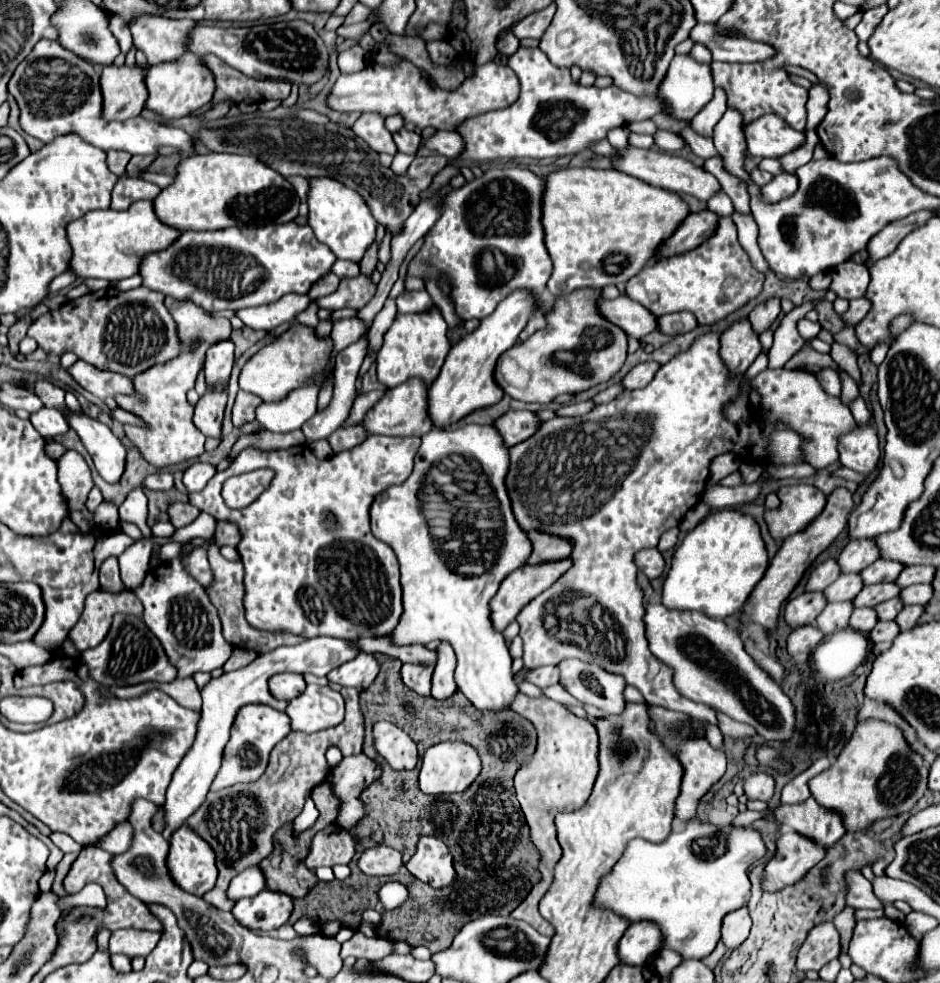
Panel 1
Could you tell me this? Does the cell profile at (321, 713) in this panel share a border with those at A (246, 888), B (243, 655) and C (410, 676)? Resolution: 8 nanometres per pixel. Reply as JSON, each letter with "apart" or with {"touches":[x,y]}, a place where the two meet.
{"A":"apart","B":"apart","C":"apart"}

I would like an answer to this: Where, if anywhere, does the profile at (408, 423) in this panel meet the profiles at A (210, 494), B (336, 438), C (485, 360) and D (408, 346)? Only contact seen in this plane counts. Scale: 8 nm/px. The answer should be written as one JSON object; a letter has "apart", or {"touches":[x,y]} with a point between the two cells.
{"A":{"touches":[394,436]},"B":{"touches":[364,427]},"C":{"touches":[428,407]},"D":{"touches":[407,380]}}

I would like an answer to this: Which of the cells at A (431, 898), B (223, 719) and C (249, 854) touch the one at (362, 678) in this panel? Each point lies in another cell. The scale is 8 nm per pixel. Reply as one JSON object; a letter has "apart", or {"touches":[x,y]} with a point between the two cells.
{"A":{"touches":[376,675]},"B":{"touches":[342,663]},"C":{"touches":[352,687]}}

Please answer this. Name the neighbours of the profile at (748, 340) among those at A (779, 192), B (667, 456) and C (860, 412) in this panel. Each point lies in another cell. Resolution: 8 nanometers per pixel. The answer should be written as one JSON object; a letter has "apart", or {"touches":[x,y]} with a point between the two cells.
{"A":"apart","B":{"touches":[724,361]},"C":"apart"}

